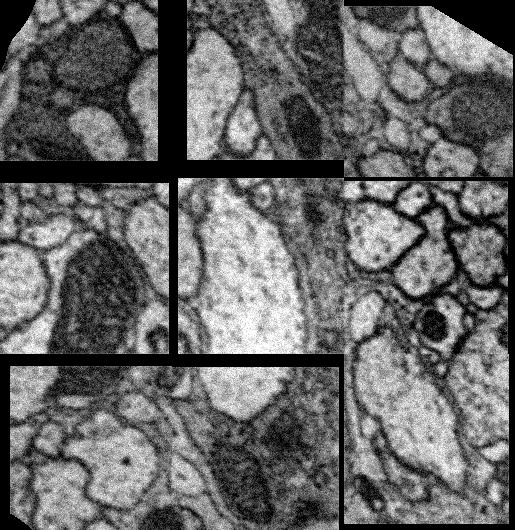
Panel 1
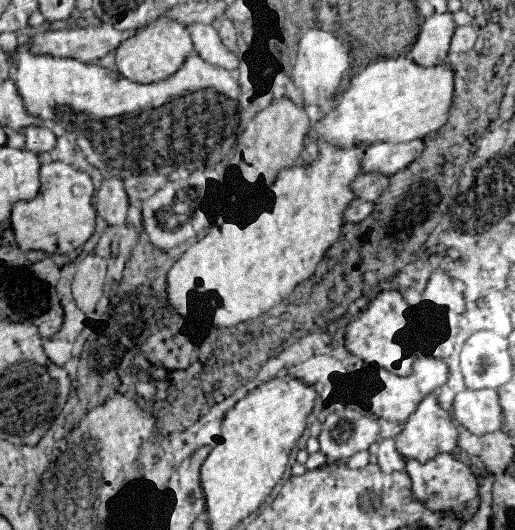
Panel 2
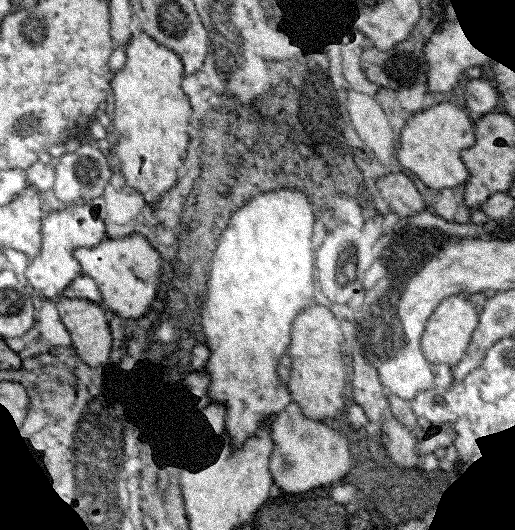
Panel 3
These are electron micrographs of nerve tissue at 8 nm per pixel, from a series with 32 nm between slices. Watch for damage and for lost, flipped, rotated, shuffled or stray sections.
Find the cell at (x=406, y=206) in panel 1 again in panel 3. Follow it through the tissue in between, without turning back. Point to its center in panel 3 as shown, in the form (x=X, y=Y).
(x=82, y=287)

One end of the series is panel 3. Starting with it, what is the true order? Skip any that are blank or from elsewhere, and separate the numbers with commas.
3, 2, 1

